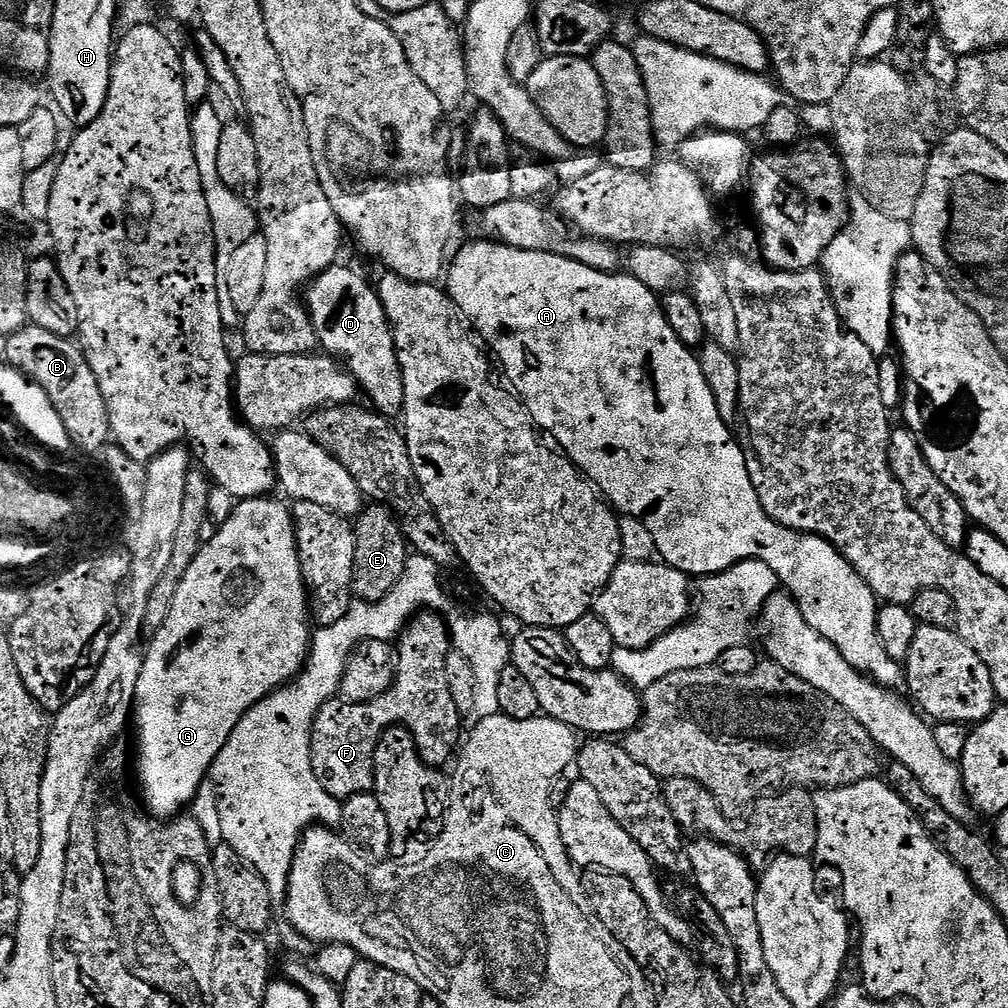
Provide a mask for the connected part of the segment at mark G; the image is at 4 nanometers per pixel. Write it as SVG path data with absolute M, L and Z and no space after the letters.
M257 498L242 500L230 514L225 524L215 529L212 541L205 543L197 552L194 562L186 570L180 580L178 590L174 594L174 602L170 606L170 614L166 614L162 627L155 629L152 645L143 653L144 665L138 678L136 698L134 701L134 724L136 720L136 776L140 779L142 804L156 818L176 818L185 811L184 808L193 803L197 793L201 791L200 783L212 771L212 763L218 758L222 746L230 738L230 734L238 726L238 722L254 705L263 700L277 688L283 688L289 680L301 671L306 662L310 647L310 609L308 597L304 591L304 579L300 573L300 559L296 553L296 531L292 528L292 513L283 508L273 498Z

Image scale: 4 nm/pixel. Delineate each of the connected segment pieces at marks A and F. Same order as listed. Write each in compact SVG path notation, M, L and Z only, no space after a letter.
M476 238L473 244L461 246L460 253L453 260L451 257L447 265L446 280L447 276L446 291L452 297L453 305L465 321L471 324L472 320L471 327L473 329L476 327L480 331L479 339L485 345L488 343L492 347L493 357L496 355L500 359L500 364L504 367L505 374L508 375L509 382L507 383L511 391L522 401L533 425L541 433L549 432L560 443L559 451L580 469L581 473L594 485L595 491L621 517L632 516L635 520L642 521L646 530L650 532L655 555L663 563L669 564L671 568L682 570L689 578L701 578L718 575L719 572L727 570L734 563L744 559L766 562L782 585L783 591L791 596L800 607L802 618L826 642L835 646L838 654L851 668L867 676L868 679L876 681L882 688L896 690L899 689L899 684L901 687L901 665L888 656L886 650L880 645L879 636L876 633L878 601L875 594L828 540L823 540L820 536L814 536L809 532L790 530L774 522L764 513L756 497L754 486L748 477L748 466L744 462L744 449L738 443L737 437L735 440L731 430L724 425L727 424L725 417L721 416L714 402L714 394L702 374L699 359L694 355L693 349L687 348L674 334L674 330L670 330L670 322L666 322L664 309L657 293L650 291L642 282L638 282L633 276L627 274L593 272L590 266L582 266L582 262L574 262L565 256L556 256L552 252L518 250L509 244L500 244L483 238Z
M421 610L399 632L398 659L394 664L392 684L382 695L373 700L367 700L364 704L352 704L348 700L333 698L327 700L320 707L312 723L310 754L312 755L312 769L318 778L318 782L322 782L322 790L326 790L326 794L330 794L334 799L343 802L350 796L372 792L374 786L374 770L372 769L374 766L374 750L378 738L388 728L399 726L407 729L409 735L416 740L416 753L434 769L439 769L440 764L446 763L448 759L450 759L449 761L453 759L454 753L462 740L462 732L460 736L462 714L454 706L454 702L450 698L450 690L446 686L444 666L449 651L450 633L445 617L439 612Z

